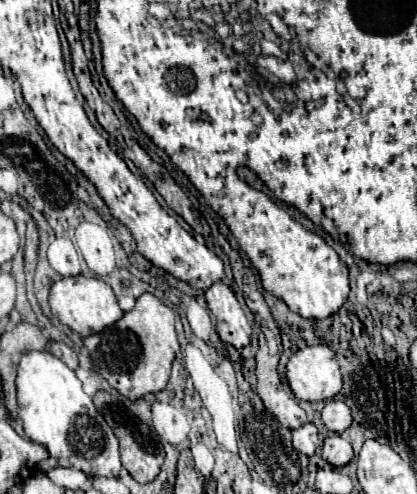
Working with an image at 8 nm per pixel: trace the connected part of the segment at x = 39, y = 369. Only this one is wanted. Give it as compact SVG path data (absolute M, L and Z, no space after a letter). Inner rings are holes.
M26 352L18 364L18 418L22 420L24 434L48 448L50 456L62 462L60 466L76 466L88 476L116 478L122 470L118 440L104 416L98 414L92 398L82 390L74 370L60 358L42 352Z

